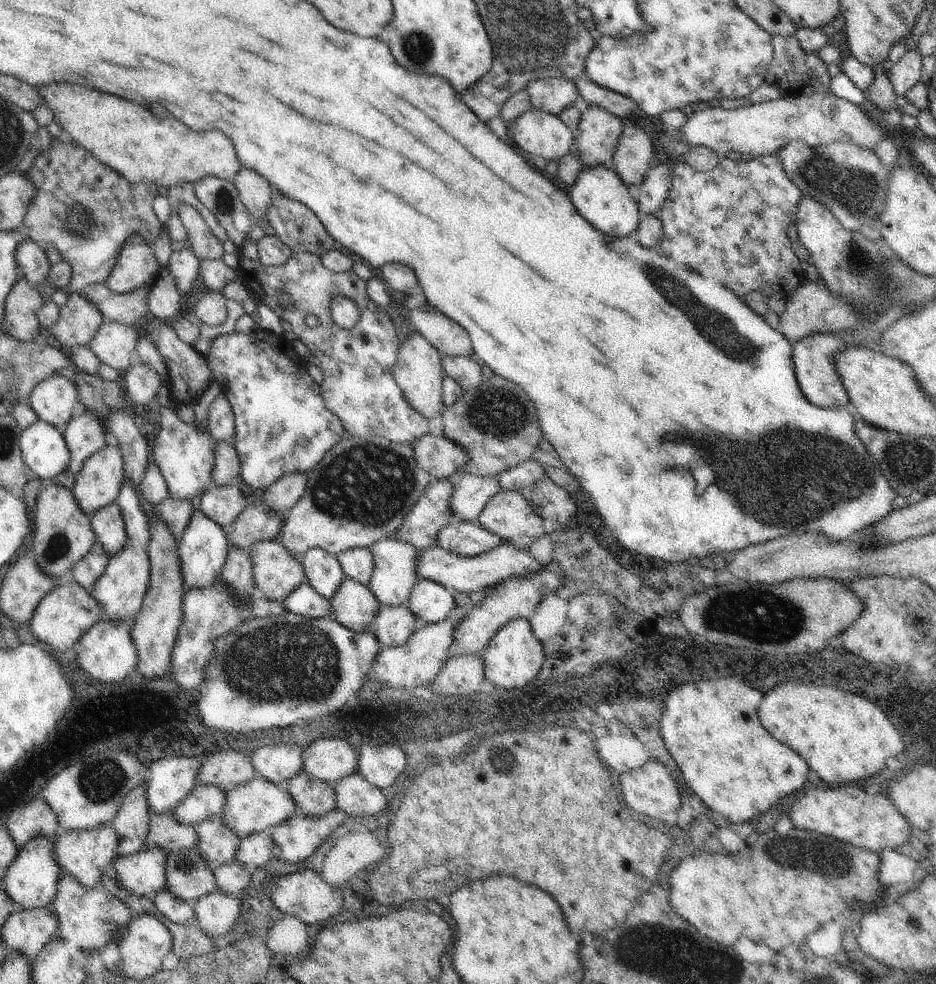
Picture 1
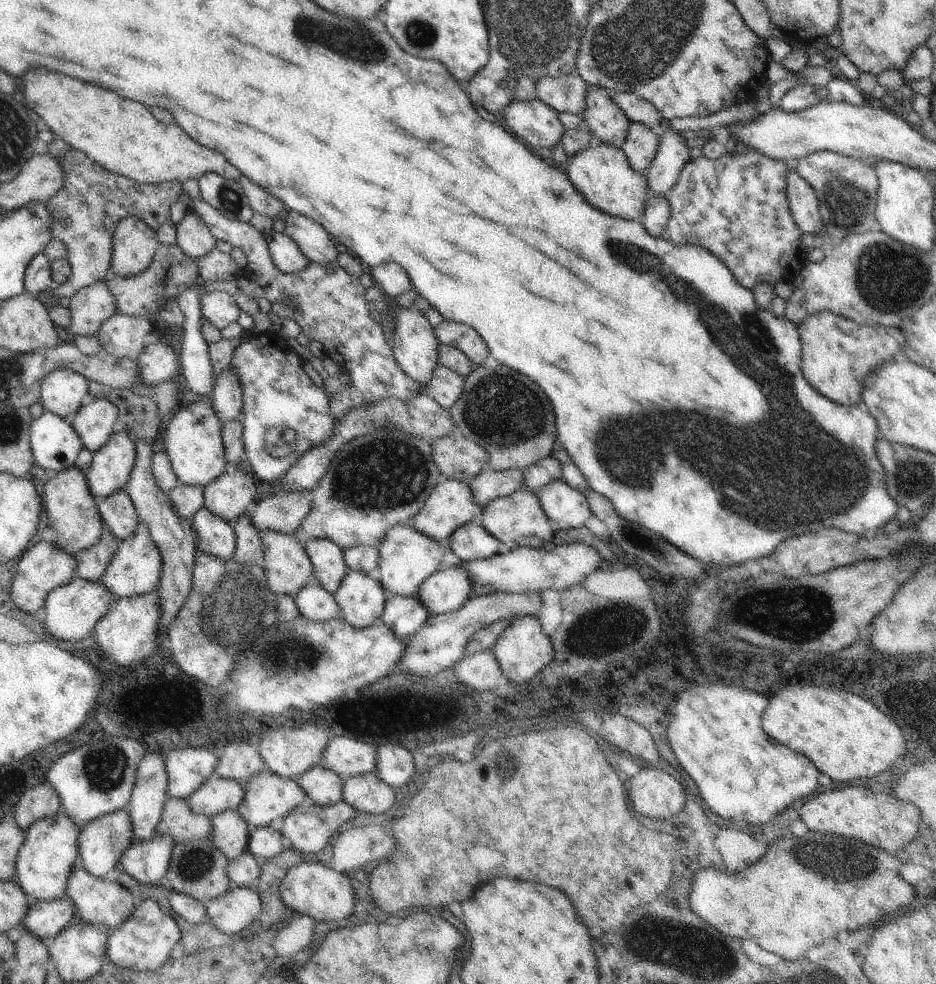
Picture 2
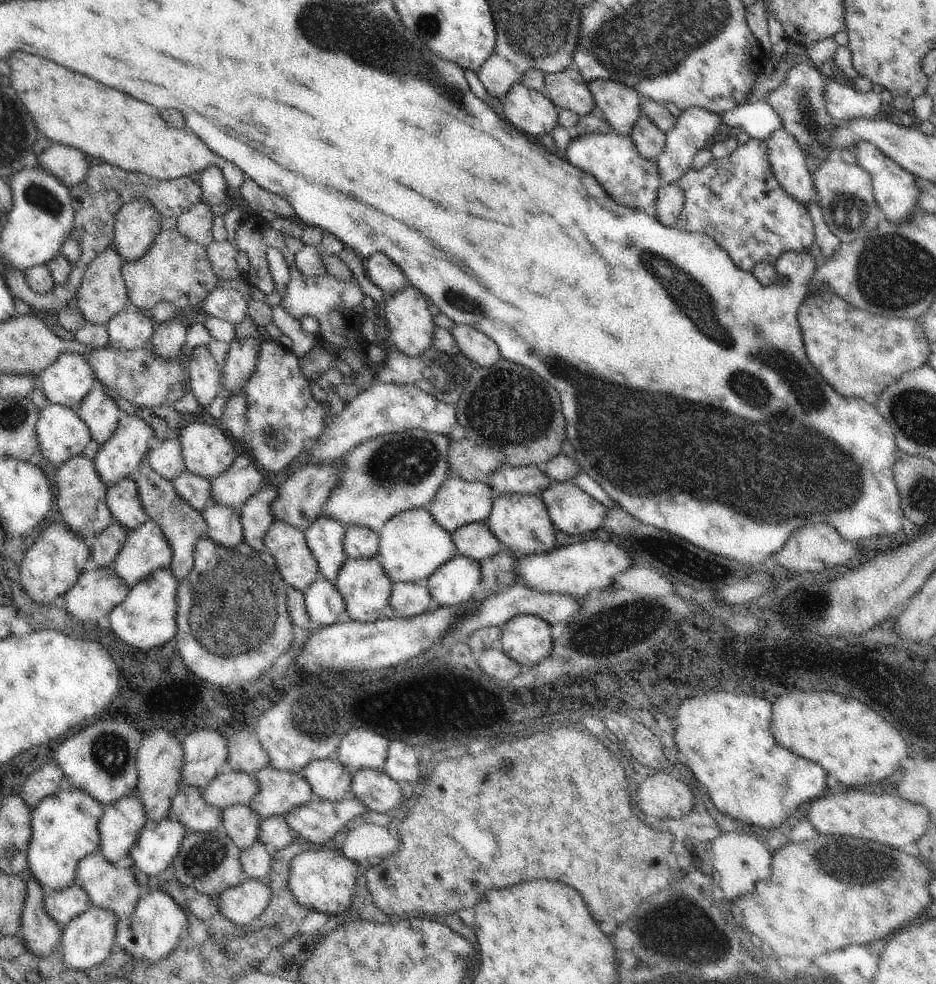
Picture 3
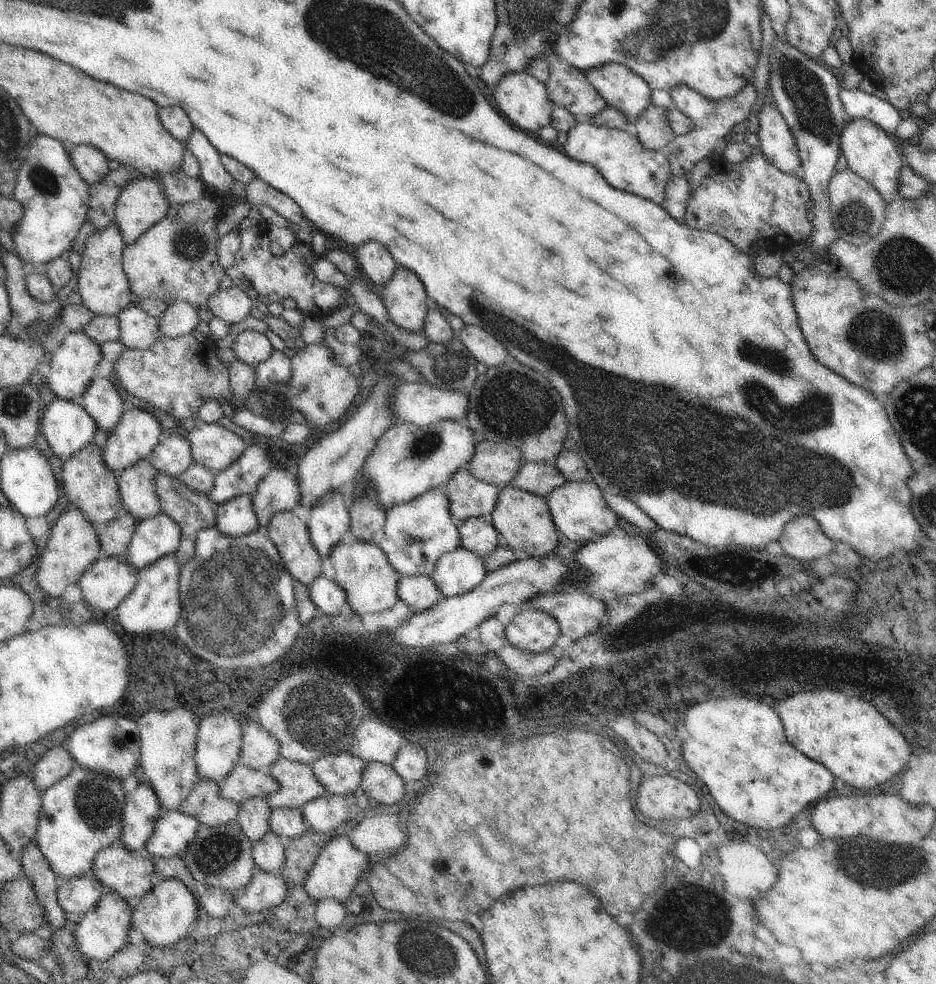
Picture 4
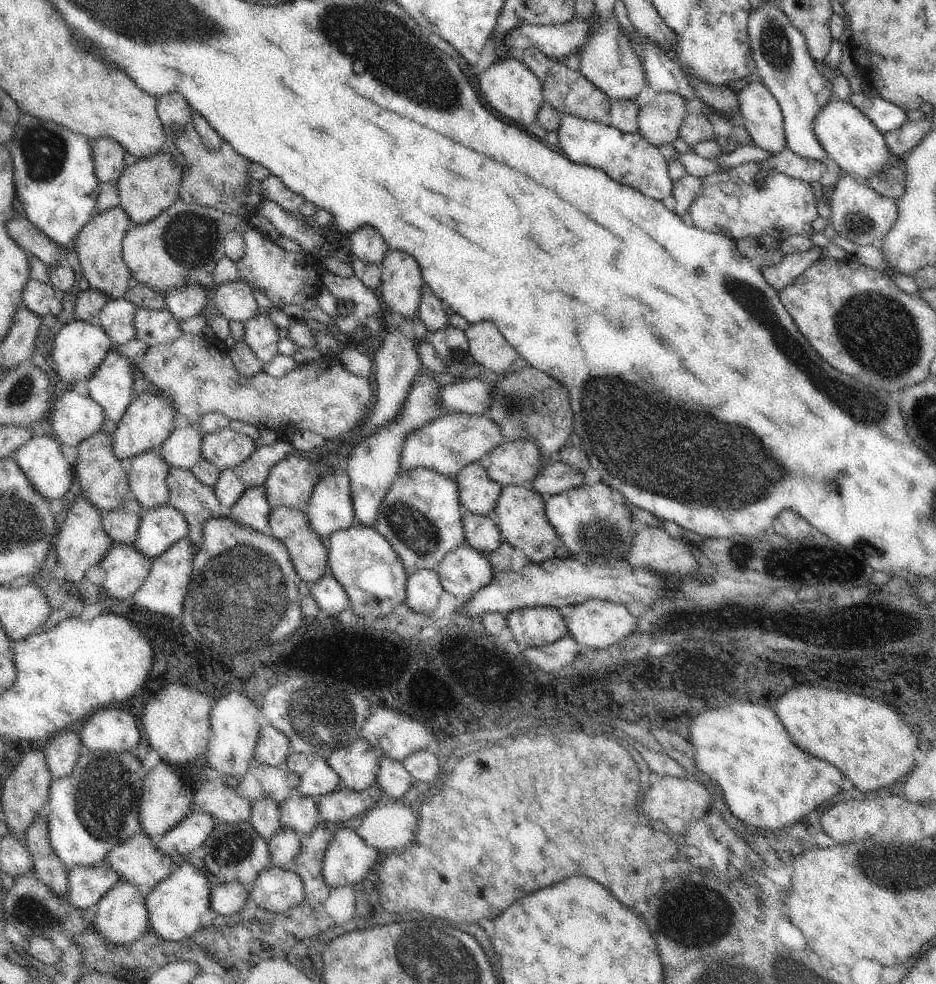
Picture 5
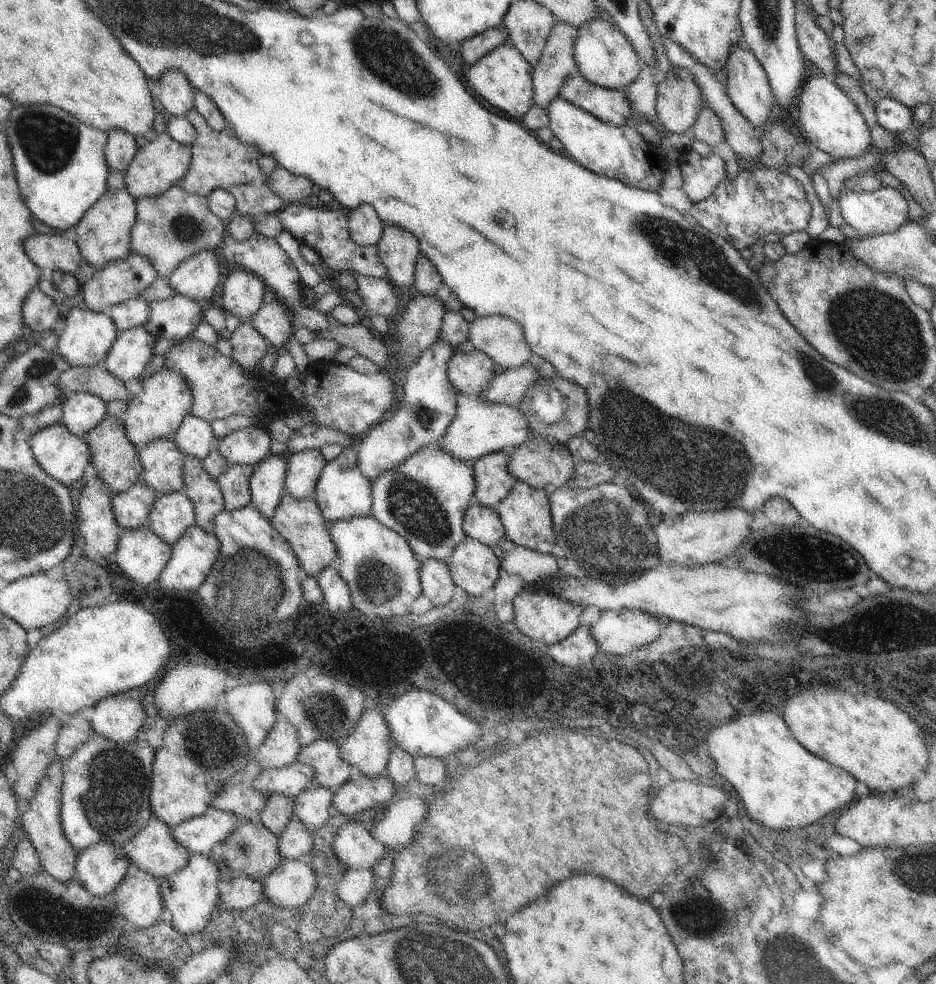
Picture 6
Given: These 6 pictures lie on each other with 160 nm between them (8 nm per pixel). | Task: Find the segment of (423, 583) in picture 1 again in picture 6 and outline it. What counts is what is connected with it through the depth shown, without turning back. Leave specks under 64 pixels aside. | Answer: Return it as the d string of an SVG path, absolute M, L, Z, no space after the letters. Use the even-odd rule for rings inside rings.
M468 537L447 561L456 586L461 586L469 595L484 594L498 580L500 559L493 547L479 540Z

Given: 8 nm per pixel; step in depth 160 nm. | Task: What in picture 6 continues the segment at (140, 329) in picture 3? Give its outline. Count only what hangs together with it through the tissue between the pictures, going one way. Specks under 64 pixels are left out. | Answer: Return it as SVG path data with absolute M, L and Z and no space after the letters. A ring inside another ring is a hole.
M178 293L166 300L152 301L150 306L151 313L144 326L157 340L190 337L205 318L197 300Z

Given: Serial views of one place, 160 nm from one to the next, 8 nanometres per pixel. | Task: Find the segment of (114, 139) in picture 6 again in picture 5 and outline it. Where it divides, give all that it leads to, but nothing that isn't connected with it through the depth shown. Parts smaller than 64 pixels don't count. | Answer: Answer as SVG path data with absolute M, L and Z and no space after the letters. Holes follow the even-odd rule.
M99 138L94 141L93 159L99 182L117 182L126 167L124 156L125 148L113 138Z

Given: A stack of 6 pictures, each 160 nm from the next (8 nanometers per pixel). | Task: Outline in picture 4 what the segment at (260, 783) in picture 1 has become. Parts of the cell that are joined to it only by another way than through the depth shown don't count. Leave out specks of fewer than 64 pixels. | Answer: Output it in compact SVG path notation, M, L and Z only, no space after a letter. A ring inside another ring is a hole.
M281 756L268 772L281 784L275 793L265 798L271 810L278 807L300 809L326 792L309 764Z

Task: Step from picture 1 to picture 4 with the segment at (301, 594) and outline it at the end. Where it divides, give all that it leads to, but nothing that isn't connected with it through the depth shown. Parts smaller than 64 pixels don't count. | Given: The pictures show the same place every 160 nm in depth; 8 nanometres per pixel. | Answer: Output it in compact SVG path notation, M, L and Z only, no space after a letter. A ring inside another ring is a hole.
M320 575L309 587L310 598L319 613L328 616L347 611L347 600L344 589L336 582Z

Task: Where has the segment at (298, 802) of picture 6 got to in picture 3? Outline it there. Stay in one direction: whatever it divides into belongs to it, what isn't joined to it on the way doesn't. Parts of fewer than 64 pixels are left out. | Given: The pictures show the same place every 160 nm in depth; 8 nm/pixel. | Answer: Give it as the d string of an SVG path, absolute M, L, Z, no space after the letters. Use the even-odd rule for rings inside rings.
M285 815L271 816L261 821L258 841L264 843L270 853L275 854L290 846L296 836L285 819Z

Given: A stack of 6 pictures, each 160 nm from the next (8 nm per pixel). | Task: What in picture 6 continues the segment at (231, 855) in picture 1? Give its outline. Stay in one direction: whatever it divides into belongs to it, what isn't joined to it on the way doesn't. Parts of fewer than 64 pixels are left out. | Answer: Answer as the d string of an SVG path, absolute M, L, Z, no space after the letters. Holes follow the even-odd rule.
M272 795L268 798L266 806L257 821L260 821L270 832L280 836L286 830L294 815L294 798L284 795Z

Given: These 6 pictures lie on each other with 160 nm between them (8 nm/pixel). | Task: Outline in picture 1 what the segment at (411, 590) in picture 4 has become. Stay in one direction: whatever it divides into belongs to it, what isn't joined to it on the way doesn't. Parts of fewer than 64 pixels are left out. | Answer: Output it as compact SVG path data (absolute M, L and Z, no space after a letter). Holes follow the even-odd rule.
M408 602L400 606L381 605L375 620L374 634L382 648L402 646L420 628L420 620Z

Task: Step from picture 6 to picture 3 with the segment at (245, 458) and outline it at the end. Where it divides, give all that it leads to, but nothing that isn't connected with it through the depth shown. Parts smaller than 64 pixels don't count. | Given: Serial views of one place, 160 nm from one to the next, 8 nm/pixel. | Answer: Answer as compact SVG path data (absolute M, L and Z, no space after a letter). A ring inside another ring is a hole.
M197 420L178 434L186 470L213 479L238 456L230 436L214 423Z

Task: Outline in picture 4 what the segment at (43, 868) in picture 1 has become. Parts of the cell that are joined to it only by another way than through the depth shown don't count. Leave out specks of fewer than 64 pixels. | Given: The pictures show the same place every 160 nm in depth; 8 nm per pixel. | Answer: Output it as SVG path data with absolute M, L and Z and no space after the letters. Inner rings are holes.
M76 766L67 777L45 790L36 838L41 853L61 881L92 871L98 852L121 840L127 800L123 783L120 779L110 779L108 775Z

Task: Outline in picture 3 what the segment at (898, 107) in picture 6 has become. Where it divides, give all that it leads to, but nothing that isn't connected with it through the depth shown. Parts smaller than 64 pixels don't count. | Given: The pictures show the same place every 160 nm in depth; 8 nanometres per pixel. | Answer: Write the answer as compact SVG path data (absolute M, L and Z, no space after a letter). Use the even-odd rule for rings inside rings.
M827 82L825 99L829 113L840 119L878 119L882 99L874 91L861 92L855 87Z

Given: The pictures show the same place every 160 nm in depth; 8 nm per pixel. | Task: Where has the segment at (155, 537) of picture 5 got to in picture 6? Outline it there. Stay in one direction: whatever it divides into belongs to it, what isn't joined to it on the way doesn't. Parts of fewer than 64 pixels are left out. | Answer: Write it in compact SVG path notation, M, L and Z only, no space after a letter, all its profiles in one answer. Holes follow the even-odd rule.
M185 490L166 493L152 505L147 524L174 546L188 527L196 524L195 506Z

